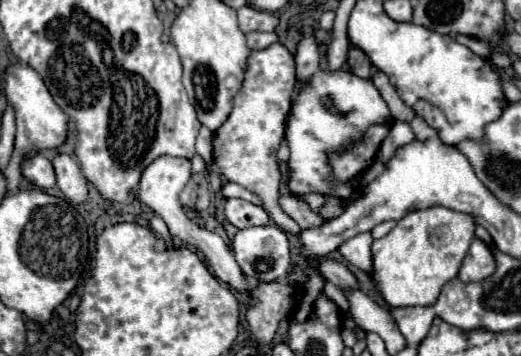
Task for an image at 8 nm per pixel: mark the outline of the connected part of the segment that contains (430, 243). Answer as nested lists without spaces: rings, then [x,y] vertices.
[[[444,206],[408,212],[380,240],[374,240],[374,280],[384,302],[398,306],[430,306],[438,300],[446,282],[458,276],[462,260],[474,240],[476,222],[470,214]]]

